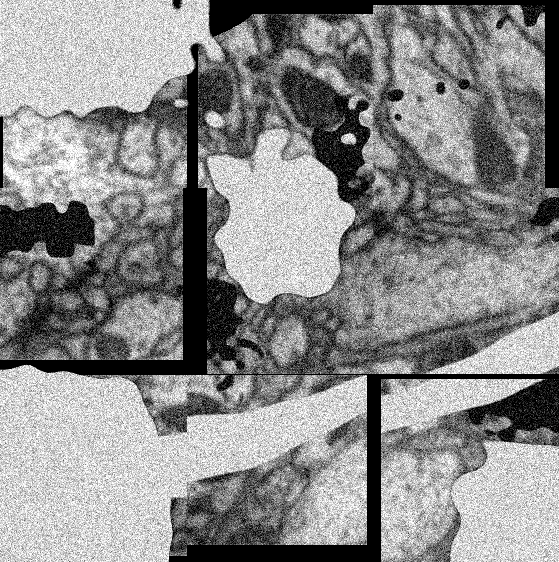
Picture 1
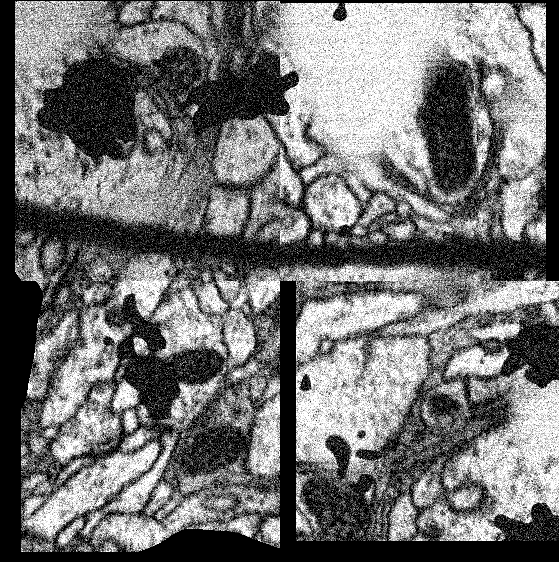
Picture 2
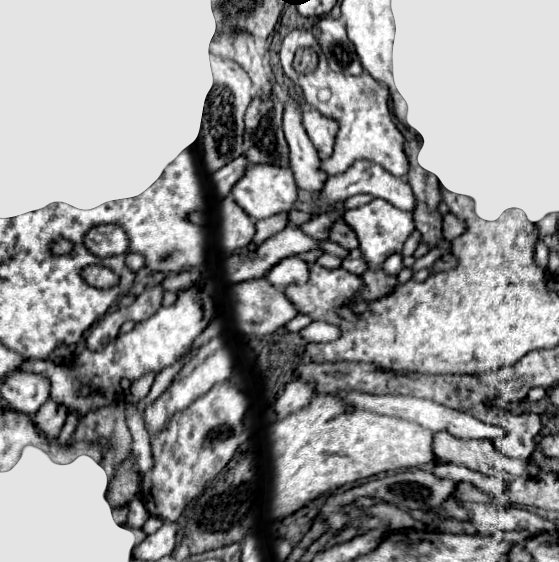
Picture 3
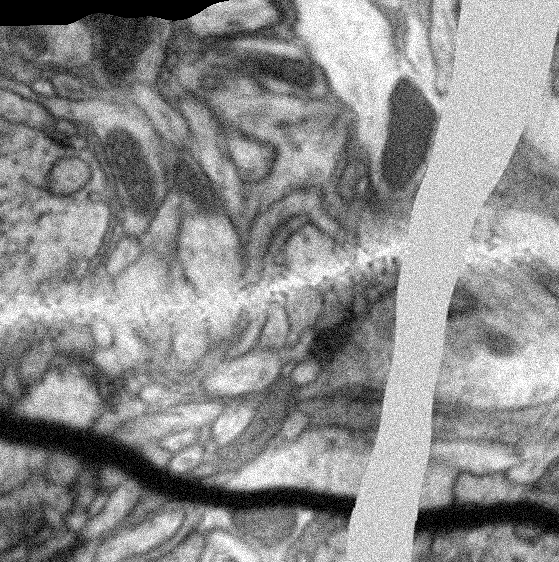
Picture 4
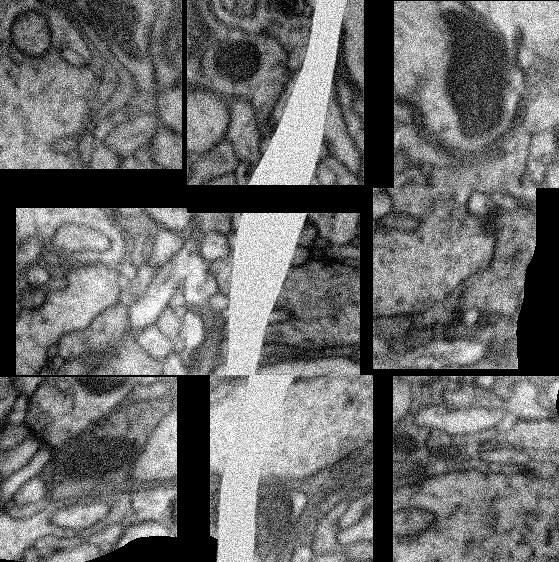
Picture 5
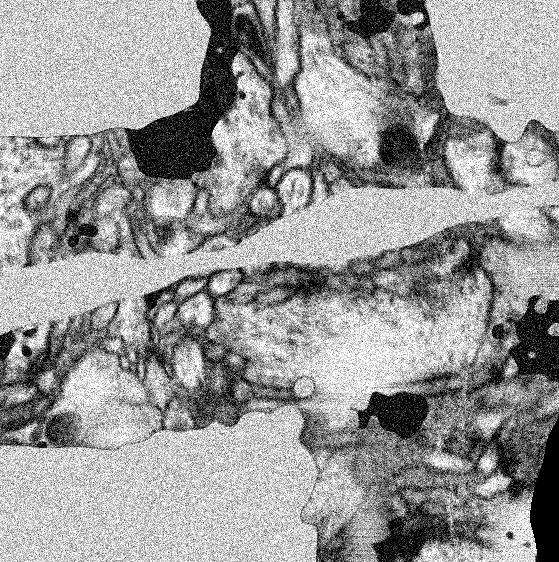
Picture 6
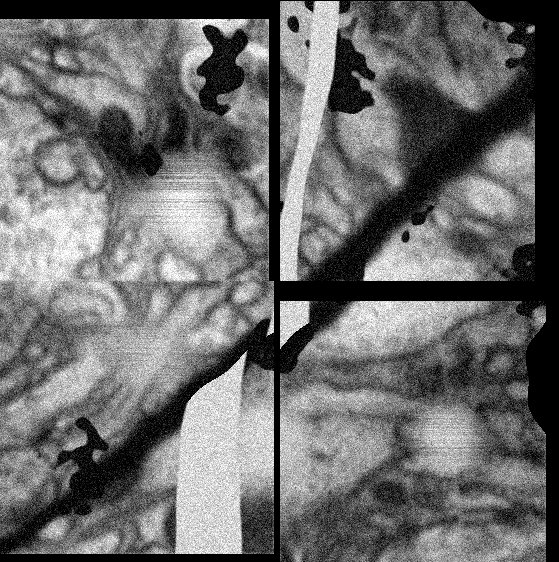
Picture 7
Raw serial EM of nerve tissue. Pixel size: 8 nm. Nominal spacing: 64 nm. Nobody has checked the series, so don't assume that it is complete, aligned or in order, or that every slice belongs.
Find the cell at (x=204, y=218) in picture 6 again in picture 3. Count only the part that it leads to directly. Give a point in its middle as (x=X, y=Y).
(x=268, y=228)

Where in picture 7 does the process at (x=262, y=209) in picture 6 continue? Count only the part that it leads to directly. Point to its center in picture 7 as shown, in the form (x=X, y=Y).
(x=249, y=215)

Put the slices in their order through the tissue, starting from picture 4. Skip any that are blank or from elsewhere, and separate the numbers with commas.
4, 3, 7, 5, 2, 1, 6

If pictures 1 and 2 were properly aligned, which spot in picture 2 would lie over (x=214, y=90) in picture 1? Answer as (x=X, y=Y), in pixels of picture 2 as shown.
(x=173, y=65)

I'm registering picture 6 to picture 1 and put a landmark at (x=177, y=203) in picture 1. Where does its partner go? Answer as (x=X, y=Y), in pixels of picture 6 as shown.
(x=81, y=192)

